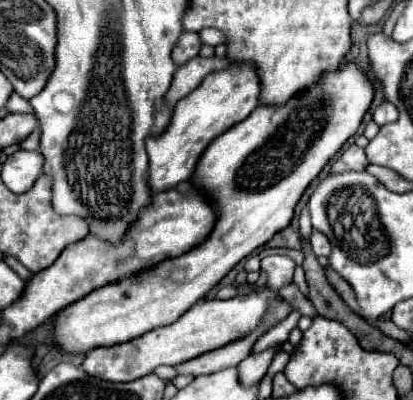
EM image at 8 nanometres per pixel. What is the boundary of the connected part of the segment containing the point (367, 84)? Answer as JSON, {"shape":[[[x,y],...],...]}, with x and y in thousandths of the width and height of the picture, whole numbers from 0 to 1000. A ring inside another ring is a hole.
{"shape":[[[831,155],[811,180],[787,180],[768,210],[714,235],[700,255],[676,265],[632,260],[622,265],[622,275],[613,275],[613,285],[603,285],[603,295],[593,295],[593,305],[525,340],[492,380],[477,425],[462,445],[492,480],[516,495],[516,515],[530,540],[506,595],[433,645],[400,650],[380,670],[346,680],[327,695],[254,710],[211,735],[206,745],[177,755],[172,765],[153,770],[133,800],[133,855],[143,855],[153,875],[206,885],[225,870],[308,855],[361,825],[424,805],[482,745],[492,745],[579,650],[603,640],[622,615],[637,615],[676,575],[700,565],[724,495],[792,415],[792,405],[826,375],[826,365],[864,330],[884,280],[903,255],[903,240],[908,220],[893,190],[874,175],[874,165],[864,155]],[[419,655],[448,680],[438,700],[419,700],[414,690]]]}

